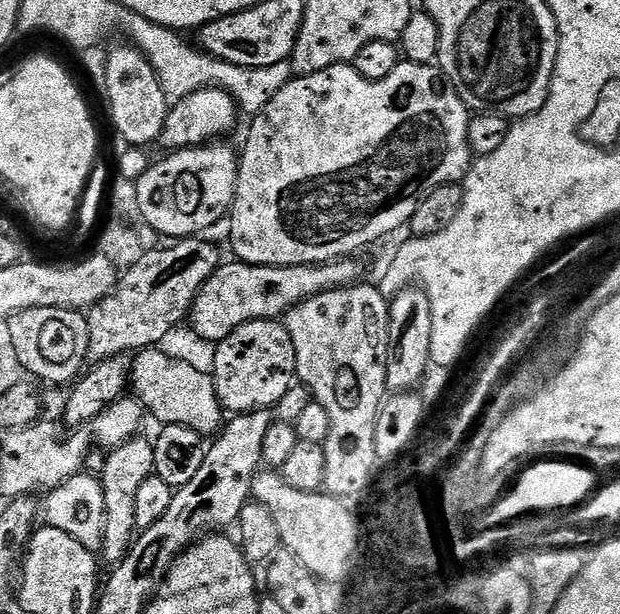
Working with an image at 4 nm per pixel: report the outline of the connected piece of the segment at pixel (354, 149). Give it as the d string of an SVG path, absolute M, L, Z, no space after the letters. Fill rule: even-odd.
M406 59L400 60L397 67L393 67L393 71L389 71L389 75L385 75L385 79L377 79L370 81L365 79L365 75L361 75L355 70L354 64L334 65L333 67L325 67L325 71L317 71L313 75L305 75L304 77L296 76L285 87L281 87L281 91L277 91L277 95L273 95L273 99L269 99L267 106L254 114L250 118L251 130L247 133L247 138L243 141L243 149L239 153L239 170L237 171L237 183L235 184L235 198L231 204L229 214L229 222L231 221L231 249L235 252L234 256L242 261L245 265L321 265L328 261L346 258L354 249L363 249L366 245L371 245L374 241L379 241L382 237L387 237L390 233L395 233L399 228L406 226L410 222L413 211L417 207L417 203L426 193L433 191L433 187L441 187L442 185L450 185L452 183L462 182L469 170L471 170L471 162L473 154L469 147L469 123L472 114L469 112L467 104L461 99L461 95L457 95L457 91L451 86L443 70L438 64L432 63L422 65L421 63L413 63Z

